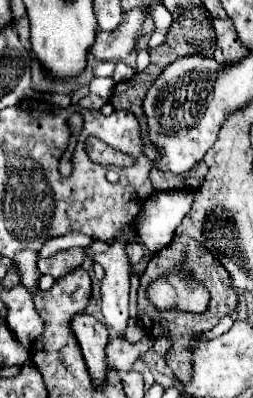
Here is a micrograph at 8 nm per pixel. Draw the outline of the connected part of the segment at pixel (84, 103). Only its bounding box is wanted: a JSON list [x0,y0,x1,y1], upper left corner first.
[79,94,107,110]

